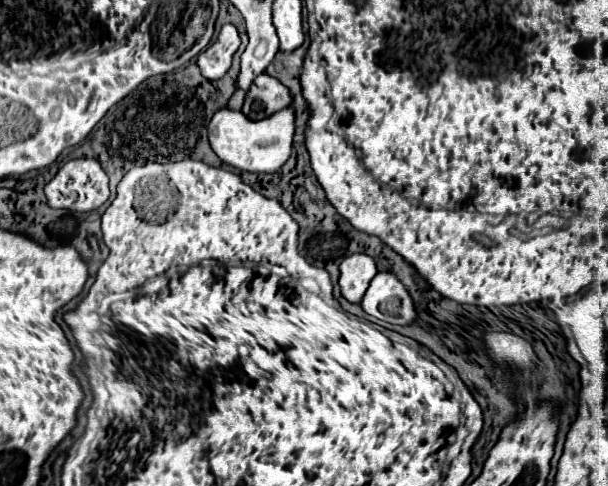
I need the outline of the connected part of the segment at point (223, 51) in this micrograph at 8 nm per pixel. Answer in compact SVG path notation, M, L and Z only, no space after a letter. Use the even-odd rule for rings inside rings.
M226 23L220 29L218 39L204 53L198 55L198 67L202 75L210 81L222 79L232 65L232 55L238 49L238 45L240 45L240 37L236 27Z

